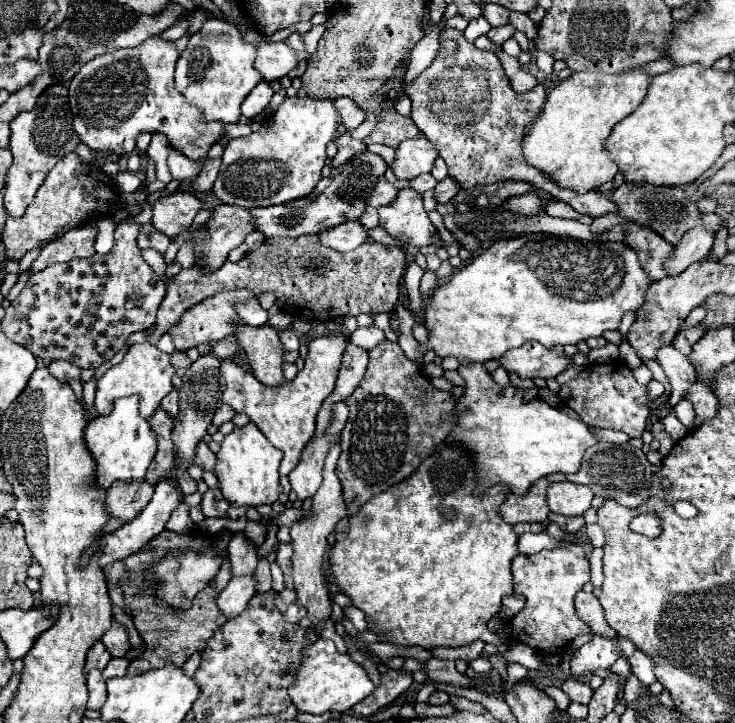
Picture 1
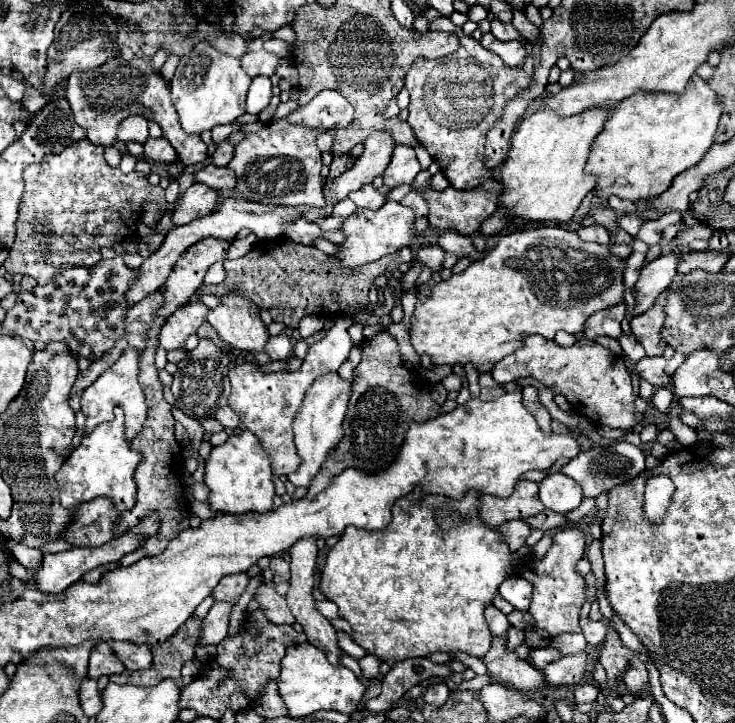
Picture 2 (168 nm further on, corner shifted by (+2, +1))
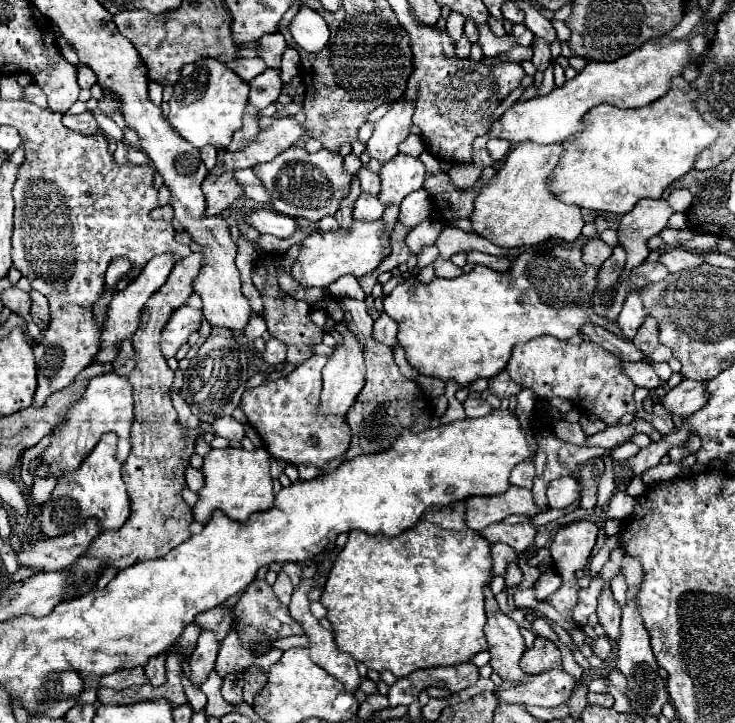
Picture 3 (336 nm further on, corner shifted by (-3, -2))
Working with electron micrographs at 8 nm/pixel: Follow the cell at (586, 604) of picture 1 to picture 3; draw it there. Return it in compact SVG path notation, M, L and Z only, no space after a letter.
M596 637L594 641L592 641L592 651L594 651L594 655L598 655L602 661L612 653L612 643L610 643L610 639L608 637Z

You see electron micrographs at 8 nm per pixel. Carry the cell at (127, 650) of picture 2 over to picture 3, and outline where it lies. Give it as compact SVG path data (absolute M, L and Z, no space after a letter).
M156 655L156 657L152 657L152 659L144 665L146 677L148 677L150 683L156 685L156 687L164 685L164 679L166 679L166 667L164 667L164 663L166 663L166 655Z

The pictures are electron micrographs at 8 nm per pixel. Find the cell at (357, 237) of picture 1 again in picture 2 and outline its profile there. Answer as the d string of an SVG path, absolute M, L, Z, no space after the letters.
M297 220L295 224L287 226L285 236L297 244L305 244L311 246L317 238L323 238L323 230L319 228L319 224L311 224L305 220Z

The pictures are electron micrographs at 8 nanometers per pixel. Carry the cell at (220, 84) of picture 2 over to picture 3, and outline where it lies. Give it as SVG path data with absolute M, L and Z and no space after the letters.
M198 59L182 69L174 95L168 101L170 125L196 149L212 145L226 149L232 141L232 133L242 127L242 113L248 103L250 85L244 83L234 71L216 59Z

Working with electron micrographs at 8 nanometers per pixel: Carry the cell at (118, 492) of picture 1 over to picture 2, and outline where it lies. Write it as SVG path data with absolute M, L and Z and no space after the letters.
M99 496L75 510L75 524L67 528L63 538L73 546L101 546L117 536L117 520L119 510L107 496Z

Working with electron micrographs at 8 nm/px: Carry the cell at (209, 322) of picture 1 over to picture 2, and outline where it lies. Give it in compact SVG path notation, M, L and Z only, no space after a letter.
M203 302L185 304L177 308L163 324L159 332L159 346L165 350L183 348L185 340L197 332L197 328L207 320L209 308Z

